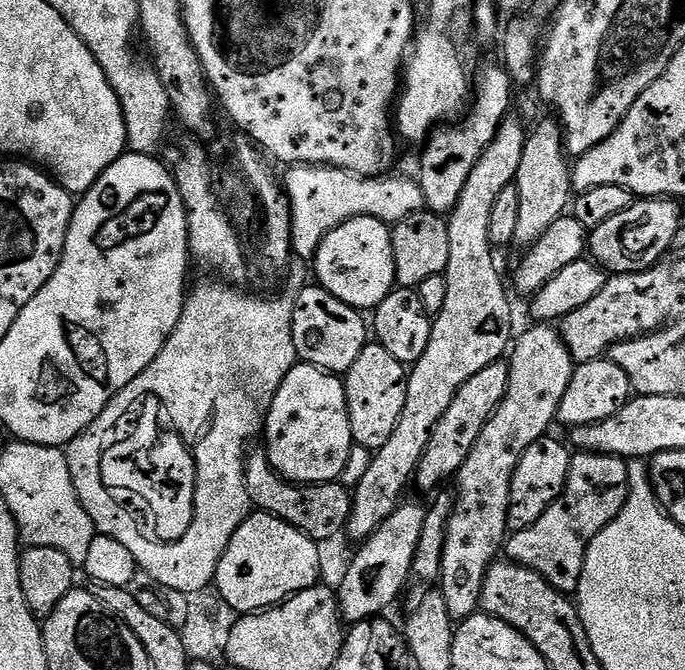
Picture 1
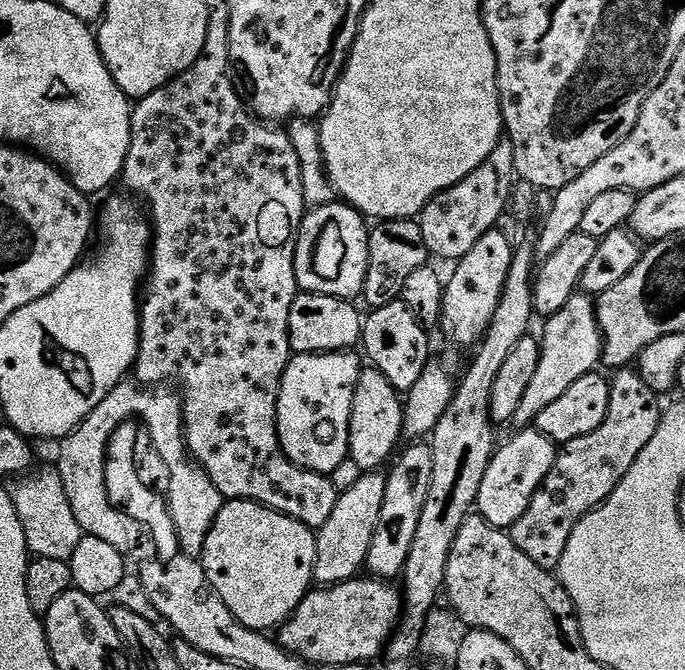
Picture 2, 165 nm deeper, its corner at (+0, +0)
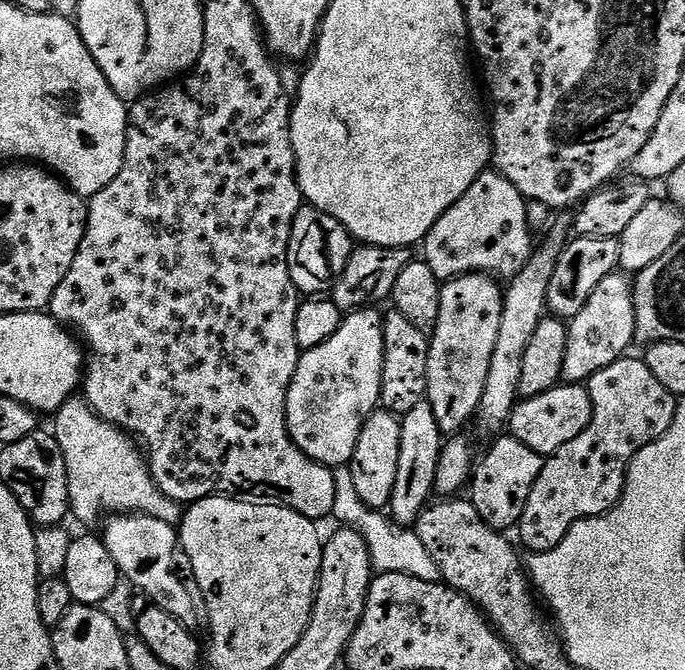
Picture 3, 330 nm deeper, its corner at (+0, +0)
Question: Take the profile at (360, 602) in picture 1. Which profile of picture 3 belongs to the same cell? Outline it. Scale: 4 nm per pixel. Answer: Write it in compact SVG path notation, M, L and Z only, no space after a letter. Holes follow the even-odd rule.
M427 402L414 406L414 410L403 416L400 425L402 446L398 454L398 479L394 481L390 516L397 525L412 526L433 499L442 437L438 422L434 422L432 406Z

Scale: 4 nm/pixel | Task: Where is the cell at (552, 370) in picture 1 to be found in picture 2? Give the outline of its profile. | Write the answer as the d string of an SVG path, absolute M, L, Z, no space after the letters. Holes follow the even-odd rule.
M587 294L572 296L558 314L547 317L543 324L544 336L539 337L538 371L534 373L534 379L514 417L514 424L520 430L535 425L542 410L546 410L546 406L552 405L557 398L562 398L562 394L566 394L578 378L597 371L604 354L604 339L598 326L596 306L593 297Z

